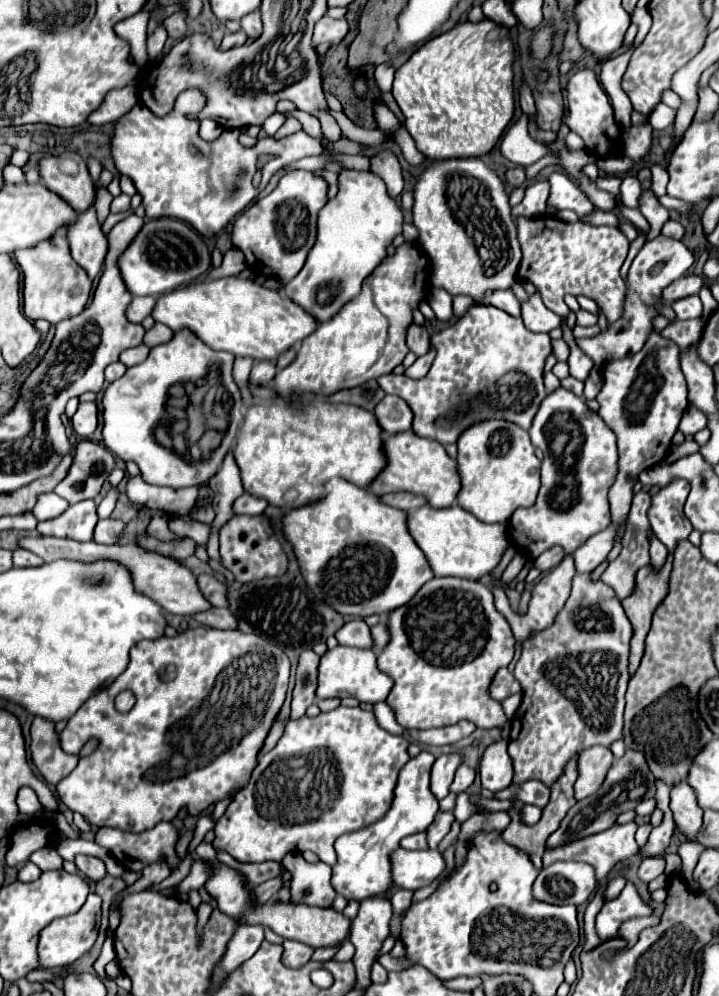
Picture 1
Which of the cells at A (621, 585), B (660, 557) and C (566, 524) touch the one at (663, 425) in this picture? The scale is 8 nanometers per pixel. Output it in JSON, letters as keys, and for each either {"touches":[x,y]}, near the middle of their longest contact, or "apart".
{"A":{"touches":[630,509]},"B":"apart","C":{"touches":[611,484]}}

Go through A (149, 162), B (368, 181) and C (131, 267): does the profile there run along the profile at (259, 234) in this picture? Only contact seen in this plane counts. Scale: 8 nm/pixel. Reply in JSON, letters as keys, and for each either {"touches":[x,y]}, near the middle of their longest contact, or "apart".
{"A":{"touches":[240,213]},"B":{"touches":[313,244]},"C":"apart"}

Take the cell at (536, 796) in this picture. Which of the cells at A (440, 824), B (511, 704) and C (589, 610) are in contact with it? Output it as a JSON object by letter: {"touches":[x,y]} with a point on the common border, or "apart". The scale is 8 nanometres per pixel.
{"A":"apart","B":"apart","C":{"touches":[532,779]}}

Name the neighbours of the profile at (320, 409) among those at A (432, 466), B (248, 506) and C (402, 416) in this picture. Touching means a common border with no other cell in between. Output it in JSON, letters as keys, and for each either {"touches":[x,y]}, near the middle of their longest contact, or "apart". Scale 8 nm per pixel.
{"A":{"touches":[384,462]},"B":{"touches":[257,496]},"C":{"touches":[378,424]}}

